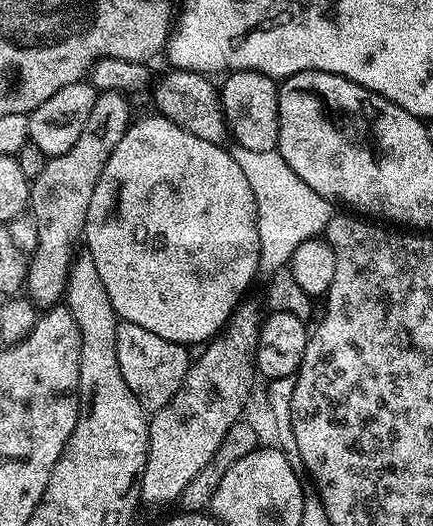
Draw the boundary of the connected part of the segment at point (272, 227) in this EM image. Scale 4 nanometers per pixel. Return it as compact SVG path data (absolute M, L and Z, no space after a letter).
M234 143L229 148L229 153L232 161L236 161L236 165L240 165L244 172L244 178L248 181L252 197L256 201L260 233L259 272L279 271L289 264L292 253L296 253L296 248L304 245L304 241L319 238L325 232L328 221L336 213L335 208L331 200L320 197L316 189L300 181L300 177L296 177L292 170L292 165L288 165L288 161L284 161L284 157L280 157L276 149L244 149L244 145Z

